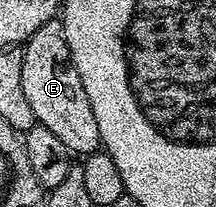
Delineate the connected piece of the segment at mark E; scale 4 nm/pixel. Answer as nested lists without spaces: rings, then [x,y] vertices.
[[[57,17],[40,24],[36,32],[24,44],[23,89],[32,107],[35,121],[55,133],[72,154],[85,156],[101,149],[102,137],[96,125],[88,92],[70,59],[68,44],[62,35],[62,24]]]

